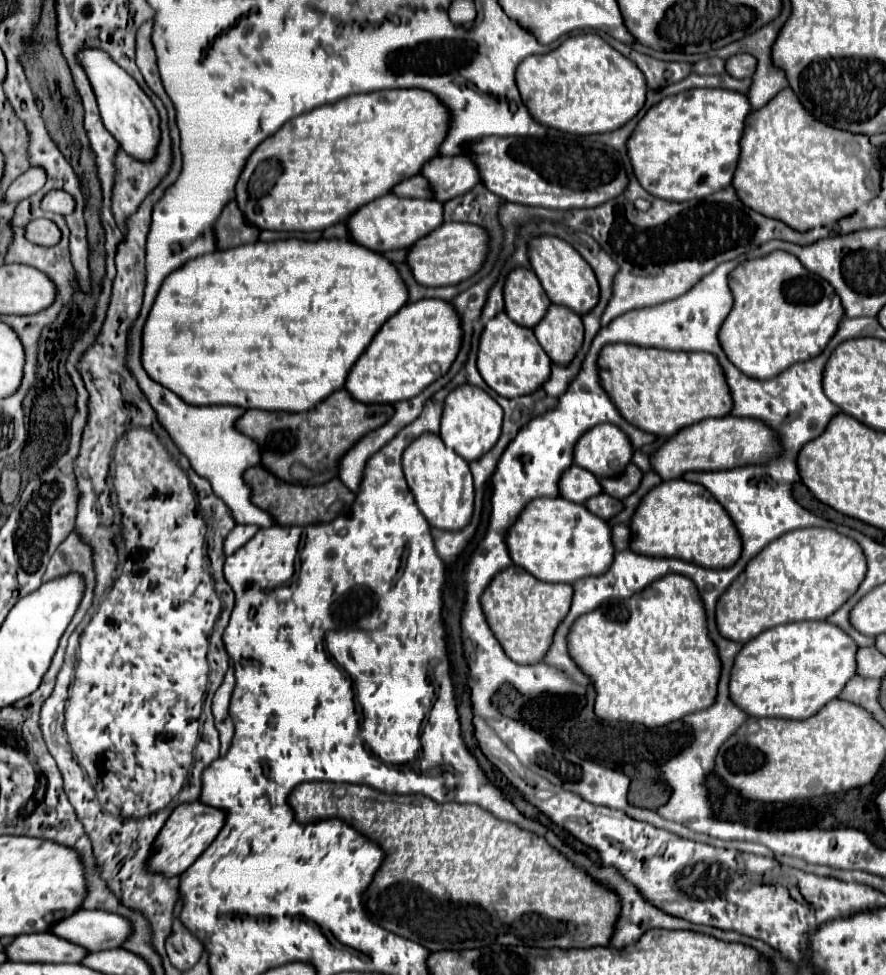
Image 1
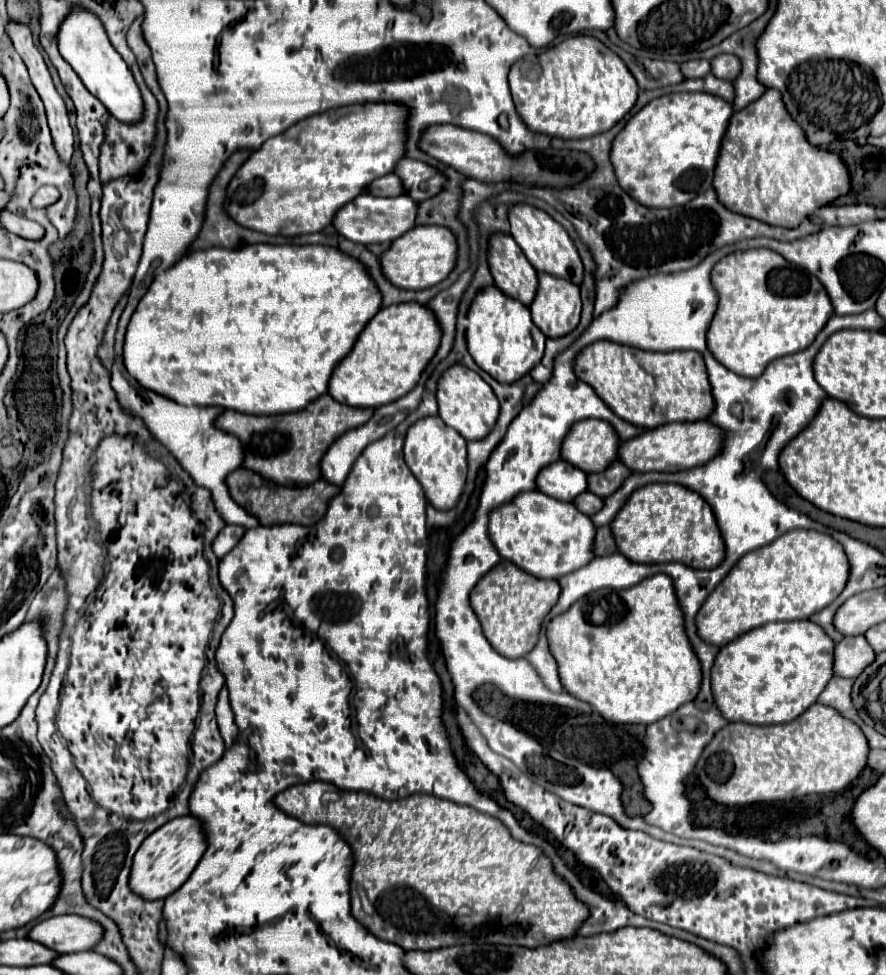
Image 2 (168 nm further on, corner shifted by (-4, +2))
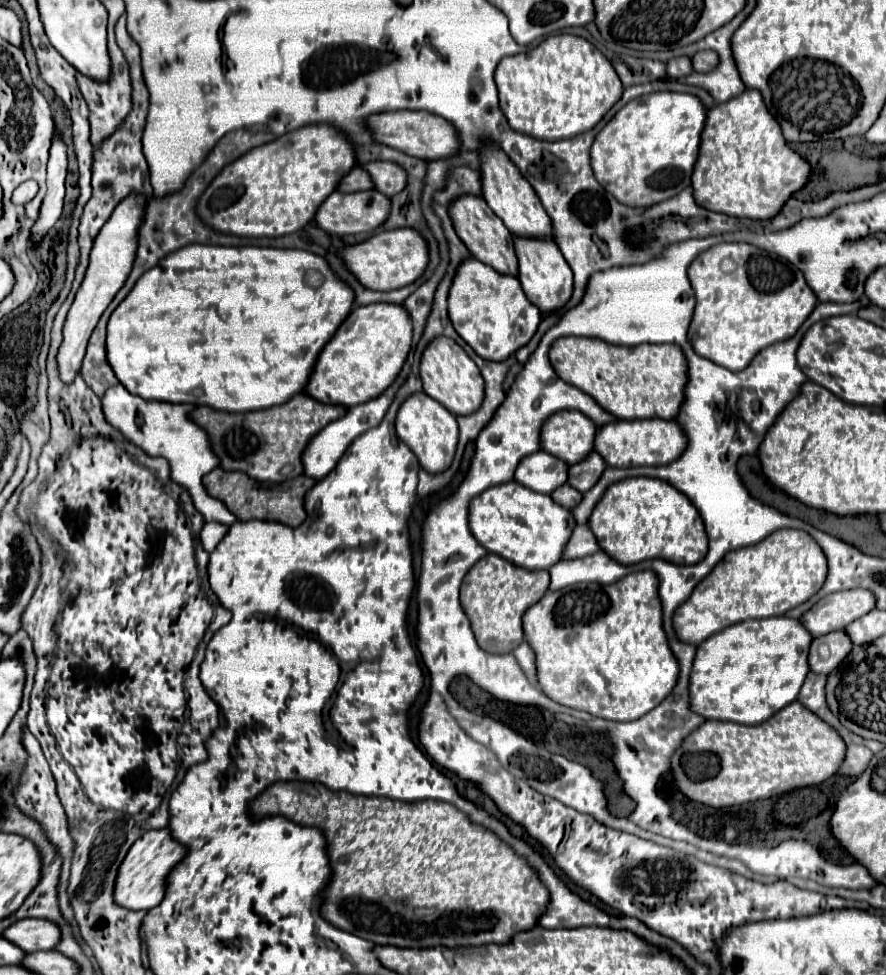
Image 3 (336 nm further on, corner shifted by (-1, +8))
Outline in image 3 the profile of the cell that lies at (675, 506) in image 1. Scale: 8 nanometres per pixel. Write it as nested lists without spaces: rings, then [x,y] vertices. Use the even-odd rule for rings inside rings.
[[[630,477],[608,487],[590,517],[590,529],[600,547],[622,565],[644,559],[666,559],[694,565],[708,553],[708,535],[694,503],[670,483],[652,477]]]

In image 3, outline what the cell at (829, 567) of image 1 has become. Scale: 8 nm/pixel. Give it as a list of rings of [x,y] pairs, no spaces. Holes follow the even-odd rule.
[[[800,529],[774,531],[764,541],[760,541],[752,547],[744,547],[744,549],[726,553],[724,559],[712,569],[712,573],[694,589],[692,597],[682,605],[682,609],[676,611],[674,629],[684,643],[700,645],[702,641],[712,637],[712,633],[718,633],[720,629],[726,629],[728,625],[734,625],[734,623],[740,623],[746,619],[784,615],[786,611],[802,605],[812,595],[816,595],[822,589],[822,585],[826,583],[826,577],[828,577],[828,559],[812,535],[808,535],[806,531],[800,531]]]

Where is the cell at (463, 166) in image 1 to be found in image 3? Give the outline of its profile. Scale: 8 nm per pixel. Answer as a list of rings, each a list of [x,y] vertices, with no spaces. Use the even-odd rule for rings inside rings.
[[[372,161],[372,163],[366,163],[362,167],[368,169],[372,181],[376,181],[376,189],[380,193],[386,193],[388,197],[398,195],[408,185],[408,173],[398,163]]]

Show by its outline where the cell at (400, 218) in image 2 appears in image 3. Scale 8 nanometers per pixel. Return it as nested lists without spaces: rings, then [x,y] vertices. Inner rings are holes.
[[[336,191],[316,213],[316,223],[326,233],[338,233],[338,235],[356,235],[356,233],[370,233],[386,223],[390,215],[390,197],[384,193],[372,191],[358,191],[358,193],[340,193]]]

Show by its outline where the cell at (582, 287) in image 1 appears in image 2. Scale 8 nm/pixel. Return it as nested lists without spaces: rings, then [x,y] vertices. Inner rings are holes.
[[[515,203],[509,207],[509,225],[513,239],[537,271],[547,271],[555,277],[563,277],[575,285],[581,285],[583,263],[579,259],[575,243],[571,243],[571,237],[567,235],[567,231],[563,231],[563,225],[555,223],[555,219],[551,219],[551,215],[547,215],[543,209],[527,203]]]

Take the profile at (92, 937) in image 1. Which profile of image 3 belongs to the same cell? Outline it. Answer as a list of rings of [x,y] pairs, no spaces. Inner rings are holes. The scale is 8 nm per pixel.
[[[22,919],[10,925],[4,931],[4,937],[8,937],[8,941],[16,941],[16,945],[20,945],[26,953],[46,951],[60,943],[60,927],[52,921]]]

